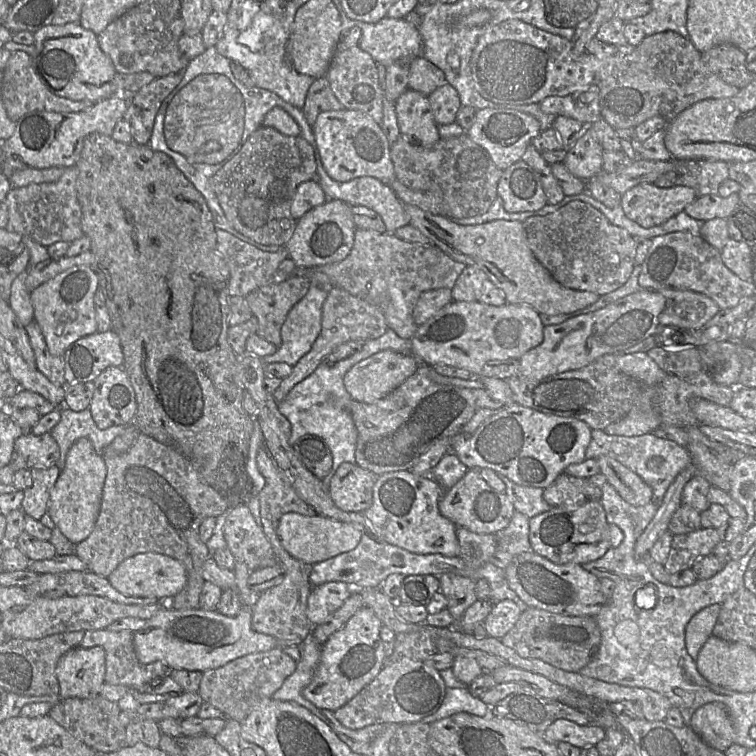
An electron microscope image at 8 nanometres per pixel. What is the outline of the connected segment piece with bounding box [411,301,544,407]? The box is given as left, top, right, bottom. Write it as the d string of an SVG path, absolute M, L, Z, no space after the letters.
M452 301L418 326L411 338L411 353L427 365L441 363L467 369L490 397L504 407L514 403L511 388L506 379L482 376L482 367L488 361L520 359L527 351L538 346L543 340L544 328L539 315L526 304L495 306L479 301Z

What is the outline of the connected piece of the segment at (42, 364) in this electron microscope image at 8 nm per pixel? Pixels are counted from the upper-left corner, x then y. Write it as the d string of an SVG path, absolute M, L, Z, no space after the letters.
M35 321L25 328L35 356L37 370L53 384L65 385L63 356L53 356L49 352L41 329Z

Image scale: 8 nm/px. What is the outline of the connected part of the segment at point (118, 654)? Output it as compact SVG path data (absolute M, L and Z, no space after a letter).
M108 629L88 630L84 633L80 642L80 647L91 648L100 646L105 651L105 683L113 685L124 685L130 690L142 689L144 686L150 686L152 682L160 680L169 673L169 668L160 661L148 664L141 663L135 653L133 644L133 633L130 630L110 631Z

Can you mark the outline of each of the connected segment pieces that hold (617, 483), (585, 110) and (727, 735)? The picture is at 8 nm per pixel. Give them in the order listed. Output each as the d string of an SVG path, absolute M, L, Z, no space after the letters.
M601 455L596 460L607 482L627 503L644 506L650 502L653 490L639 475L609 456Z
M597 84L586 85L565 96L548 96L539 106L543 113L574 118L586 127L602 118Z
M710 702L692 715L689 727L710 747L725 752L735 738L734 727L727 707L721 702Z

